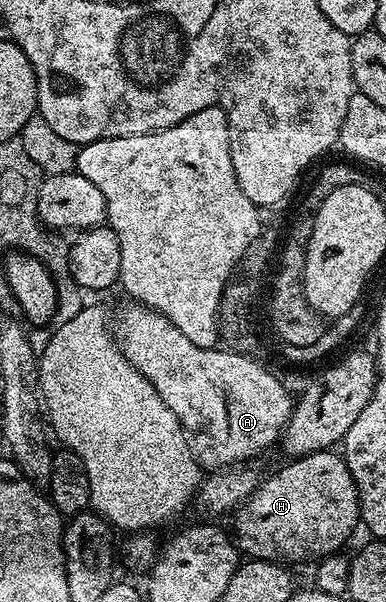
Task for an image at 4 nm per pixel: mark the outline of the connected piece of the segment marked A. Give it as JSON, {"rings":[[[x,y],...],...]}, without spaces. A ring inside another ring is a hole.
{"rings":[[[126,302],[119,310],[112,331],[124,358],[128,358],[128,362],[132,362],[132,366],[136,366],[136,370],[156,386],[156,394],[160,394],[168,410],[176,414],[186,431],[192,454],[203,469],[221,470],[254,462],[250,460],[281,441],[286,423],[290,421],[290,411],[294,409],[294,400],[289,390],[261,364],[261,359],[232,352],[222,346],[196,346],[196,342],[192,342],[192,338],[184,338],[168,318],[133,302]]]}

